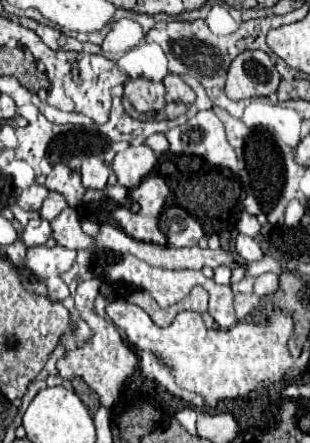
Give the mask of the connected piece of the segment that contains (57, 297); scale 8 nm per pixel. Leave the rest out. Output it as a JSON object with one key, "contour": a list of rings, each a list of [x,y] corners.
{"contour":[[[38,245],[34,249],[28,249],[24,263],[38,277],[38,281],[46,283],[48,297],[52,301],[62,301],[70,293],[68,293],[68,285],[60,279],[60,275],[68,271],[74,261],[76,261],[76,251],[72,249],[66,249],[62,245],[56,247]]]}

